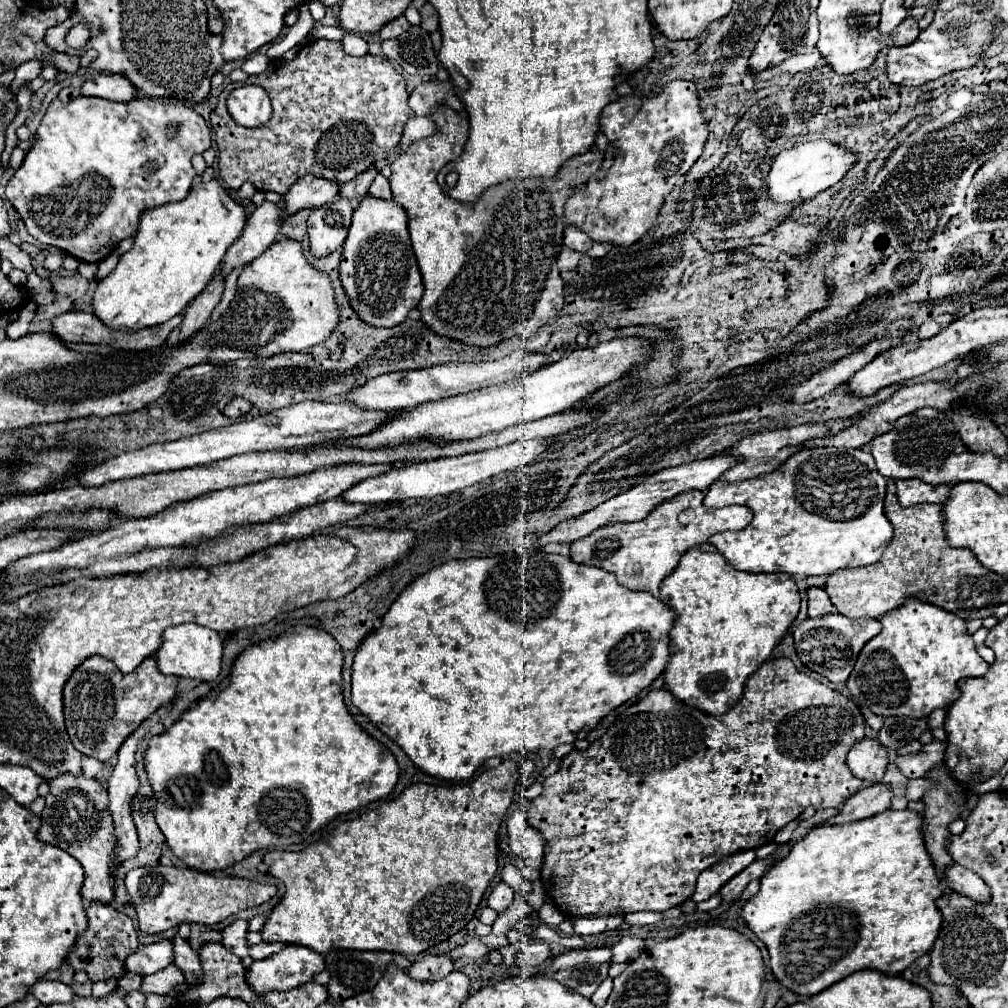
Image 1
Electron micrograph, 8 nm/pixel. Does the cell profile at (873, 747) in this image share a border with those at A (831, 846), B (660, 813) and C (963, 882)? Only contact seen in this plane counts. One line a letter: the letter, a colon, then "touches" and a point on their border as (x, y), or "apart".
A: apart
B: touches (847, 764)
C: apart

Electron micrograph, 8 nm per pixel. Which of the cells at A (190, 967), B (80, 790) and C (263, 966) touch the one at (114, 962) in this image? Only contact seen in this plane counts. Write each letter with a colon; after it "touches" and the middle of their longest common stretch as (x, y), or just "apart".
A: apart
B: touches (101, 901)
C: apart

